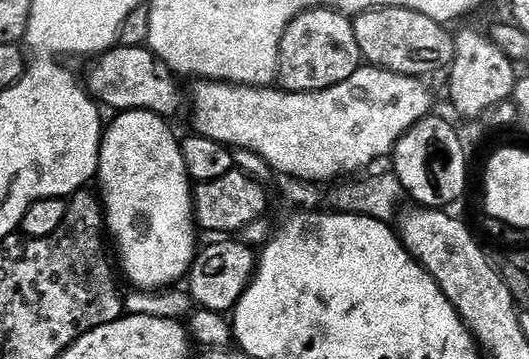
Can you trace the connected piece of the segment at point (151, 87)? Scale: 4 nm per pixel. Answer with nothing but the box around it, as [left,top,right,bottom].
[85,46,185,120]

